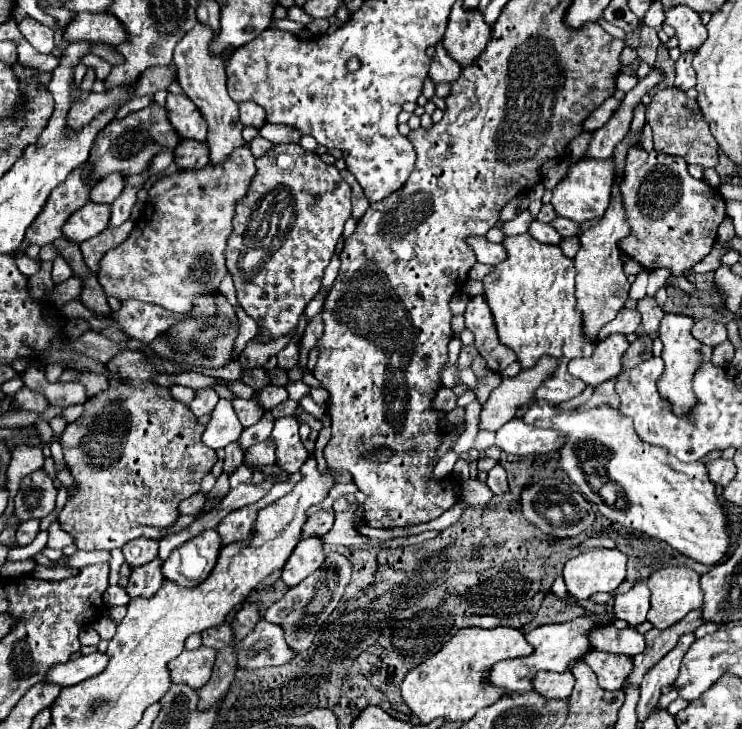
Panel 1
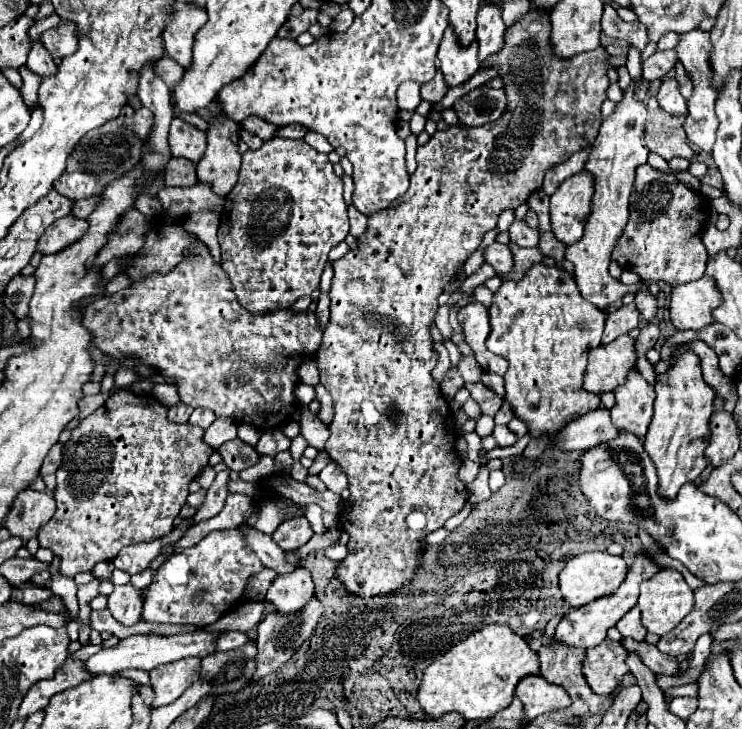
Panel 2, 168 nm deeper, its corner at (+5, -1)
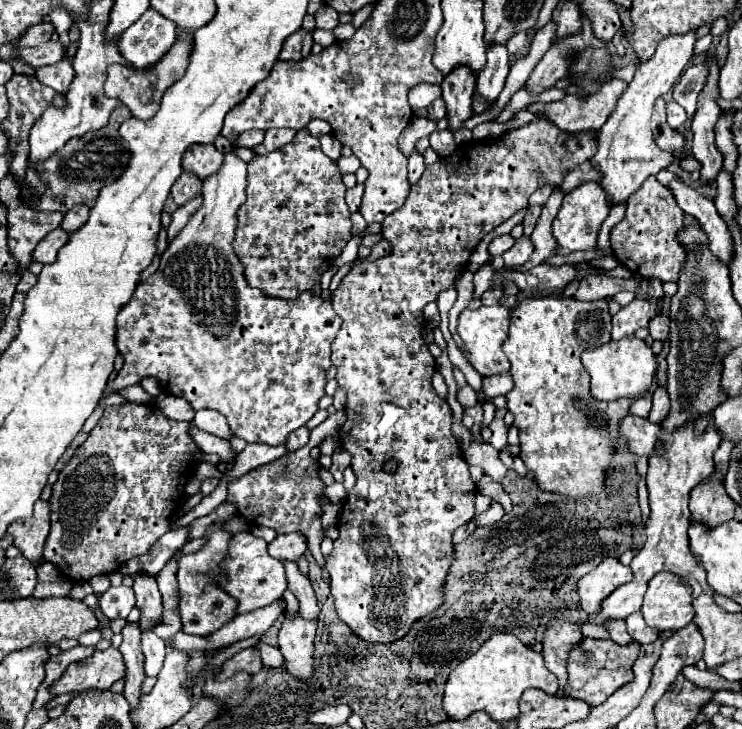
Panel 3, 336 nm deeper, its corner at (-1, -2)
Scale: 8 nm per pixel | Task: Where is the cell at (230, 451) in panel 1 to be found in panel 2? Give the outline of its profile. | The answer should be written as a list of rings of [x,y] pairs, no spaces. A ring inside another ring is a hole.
[[[224,470],[224,472],[218,472],[212,486],[208,488],[208,494],[202,502],[202,506],[198,508],[198,512],[190,518],[192,522],[202,522],[202,520],[208,520],[212,516],[216,516],[222,508],[224,508],[224,502],[226,502],[226,482],[228,482],[228,472],[230,470]]]

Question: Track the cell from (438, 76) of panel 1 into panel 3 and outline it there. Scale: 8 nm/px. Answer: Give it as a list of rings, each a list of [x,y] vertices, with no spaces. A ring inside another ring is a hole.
[[[438,97],[430,107],[428,107],[428,117],[430,119],[442,119],[446,115],[446,103],[444,103],[444,99],[442,97]]]

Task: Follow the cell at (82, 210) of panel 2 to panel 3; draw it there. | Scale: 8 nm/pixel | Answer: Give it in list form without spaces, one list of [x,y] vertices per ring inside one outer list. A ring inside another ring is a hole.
[[[76,205],[76,207],[72,207],[72,209],[64,215],[62,229],[66,229],[68,233],[78,231],[78,229],[86,223],[86,219],[88,219],[88,211],[90,211],[90,207],[86,207],[86,205]]]

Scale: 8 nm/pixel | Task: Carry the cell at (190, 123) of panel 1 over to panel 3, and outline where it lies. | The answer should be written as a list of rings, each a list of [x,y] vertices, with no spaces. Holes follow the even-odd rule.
[[[212,143],[208,145],[192,145],[182,157],[182,167],[184,171],[196,173],[200,179],[206,179],[208,175],[216,173],[224,161],[224,153],[220,153]]]

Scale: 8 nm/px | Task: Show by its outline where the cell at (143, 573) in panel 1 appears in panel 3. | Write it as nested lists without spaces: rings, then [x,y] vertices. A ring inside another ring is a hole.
[[[126,623],[126,627],[122,629],[122,645],[120,645],[120,653],[124,655],[124,663],[126,663],[126,687],[124,687],[124,697],[128,699],[130,707],[136,709],[140,705],[140,697],[142,697],[142,681],[146,679],[144,673],[144,655],[142,655],[142,647],[140,647],[140,623]]]

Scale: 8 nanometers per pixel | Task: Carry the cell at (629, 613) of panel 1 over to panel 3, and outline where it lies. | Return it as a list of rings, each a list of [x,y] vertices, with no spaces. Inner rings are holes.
[[[638,611],[638,613],[634,613],[634,615],[630,615],[628,619],[626,619],[626,625],[628,625],[628,633],[638,641],[638,643],[652,643],[652,641],[656,641],[658,639],[658,631],[656,629],[652,629],[652,627],[648,627],[646,623],[644,623],[644,617],[642,617],[642,613]]]

